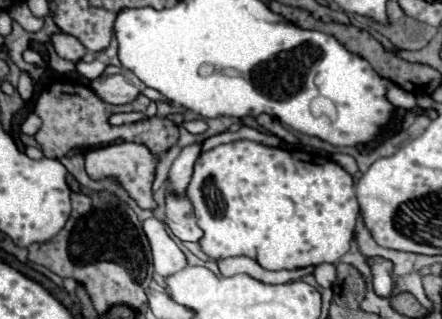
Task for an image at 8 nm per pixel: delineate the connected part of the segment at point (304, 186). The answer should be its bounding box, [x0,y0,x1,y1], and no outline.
[186,140,360,270]

